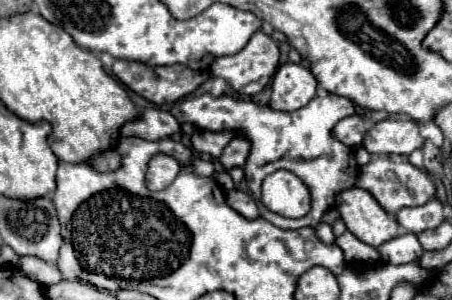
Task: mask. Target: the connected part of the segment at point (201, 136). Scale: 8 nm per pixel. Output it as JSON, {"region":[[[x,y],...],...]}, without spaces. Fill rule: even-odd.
{"region":[[[197,130],[193,136],[191,136],[191,142],[193,142],[193,148],[197,152],[205,152],[205,154],[211,154],[211,156],[221,156],[223,148],[229,144],[229,140],[233,138],[233,132],[207,132],[207,130]]]}

